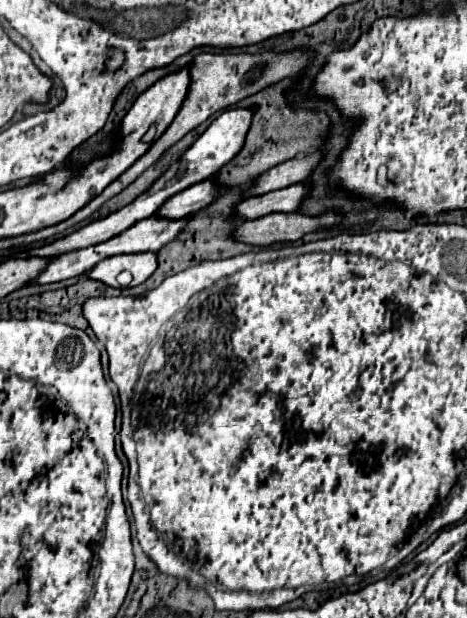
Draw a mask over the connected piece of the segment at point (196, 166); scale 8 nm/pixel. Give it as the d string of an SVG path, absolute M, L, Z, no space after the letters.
M229 109L229 111L223 111L209 127L207 131L185 151L185 155L175 163L171 165L171 169L167 169L155 183L151 189L147 189L141 197L137 197L131 205L125 205L123 209L103 217L103 219L97 219L85 227L81 227L79 231L63 237L63 239L57 239L49 245L43 245L43 247L37 247L37 249L31 249L27 253L21 253L19 257L25 257L25 255L39 255L39 257L53 257L53 255L61 255L61 253L67 253L67 251L75 251L75 249L83 249L83 247L89 247L89 245L97 245L99 241L107 241L111 237L115 237L117 233L129 229L131 225L135 225L137 221L145 219L145 217L151 217L153 213L159 211L159 207L173 195L185 191L187 187L195 185L195 183L201 183L209 177L213 177L215 173L219 173L245 145L245 137L247 137L247 131L251 127L251 113L247 109Z

